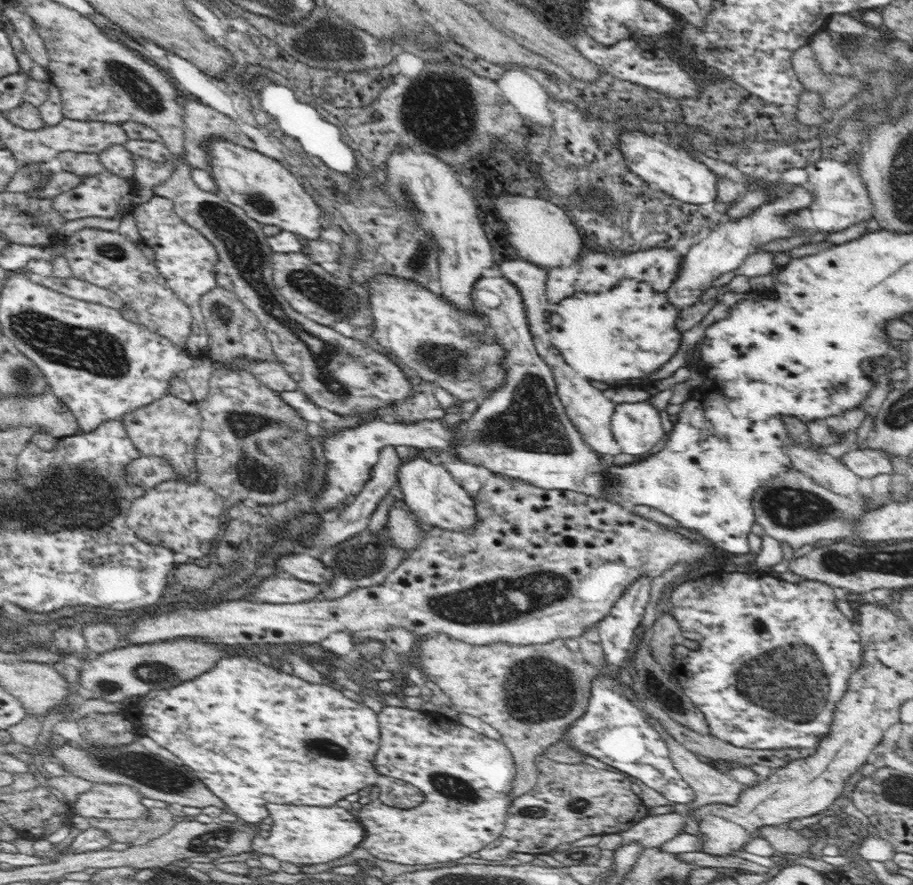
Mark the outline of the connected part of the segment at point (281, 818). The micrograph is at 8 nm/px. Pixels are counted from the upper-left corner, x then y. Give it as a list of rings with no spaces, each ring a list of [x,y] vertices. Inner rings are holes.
[[[267,804],[273,825],[258,828],[252,838],[255,856],[271,854],[280,861],[296,865],[322,864],[350,854],[364,840],[365,830],[354,811],[334,806],[304,806],[296,804]]]

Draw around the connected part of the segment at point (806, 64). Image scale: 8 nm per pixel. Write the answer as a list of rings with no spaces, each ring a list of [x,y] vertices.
[[[809,44],[797,48],[792,54],[791,62],[803,86],[821,95],[824,106],[829,110],[844,106],[851,97],[866,91],[852,77],[822,71]]]

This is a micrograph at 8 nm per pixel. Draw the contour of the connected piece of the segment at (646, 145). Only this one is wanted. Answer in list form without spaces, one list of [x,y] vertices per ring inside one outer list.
[[[622,130],[616,140],[617,150],[620,150],[626,167],[638,175],[638,178],[654,182],[662,192],[684,203],[702,205],[716,202],[718,175],[704,163],[692,158],[684,148],[670,147],[642,131]]]

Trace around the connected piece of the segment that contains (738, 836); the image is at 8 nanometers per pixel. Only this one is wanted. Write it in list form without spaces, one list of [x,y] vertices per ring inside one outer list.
[[[709,815],[698,822],[703,840],[704,853],[716,856],[732,856],[734,850],[744,850],[743,846],[753,839],[745,828],[724,819]]]

